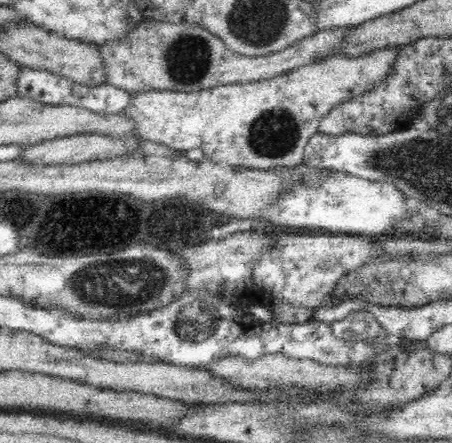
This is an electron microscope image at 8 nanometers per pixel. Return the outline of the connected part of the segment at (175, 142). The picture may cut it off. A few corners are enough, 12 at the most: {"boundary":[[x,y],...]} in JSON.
{"boundary":[[401,46],[199,92],[131,92],[135,133],[266,171]]}

